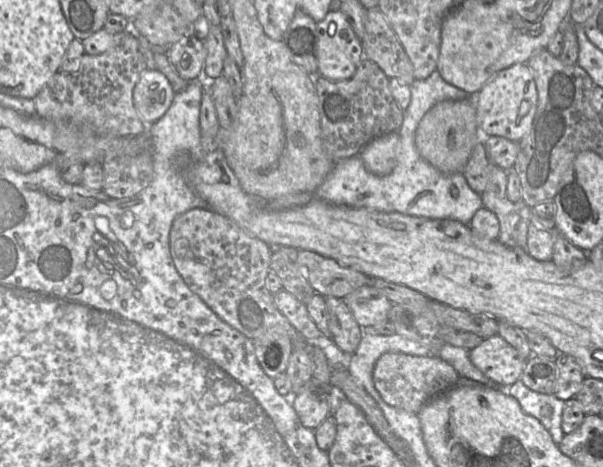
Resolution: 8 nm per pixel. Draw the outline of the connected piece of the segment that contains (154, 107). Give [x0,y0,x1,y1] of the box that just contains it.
[133,67,174,125]

